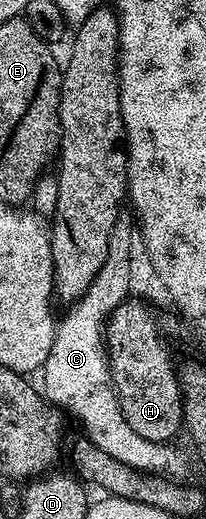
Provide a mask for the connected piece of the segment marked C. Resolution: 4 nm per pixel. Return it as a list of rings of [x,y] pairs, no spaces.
[[[123,211],[117,216],[111,231],[109,254],[99,267],[99,275],[91,279],[91,287],[78,300],[68,306],[65,318],[60,318],[51,355],[47,355],[40,370],[40,388],[51,405],[57,406],[82,425],[84,436],[92,440],[97,448],[111,455],[111,458],[125,463],[127,467],[139,469],[145,474],[179,475],[185,469],[185,461],[169,443],[143,439],[137,434],[123,415],[113,386],[109,370],[109,350],[105,348],[105,323],[109,314],[121,301],[130,296],[129,284],[133,281],[133,237],[135,241],[135,217],[132,212]]]

